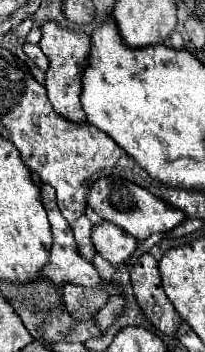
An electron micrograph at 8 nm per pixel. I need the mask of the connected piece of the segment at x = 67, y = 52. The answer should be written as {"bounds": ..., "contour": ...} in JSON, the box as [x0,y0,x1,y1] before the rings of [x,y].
{"bounds":[41,21,91,123],"contour":[[[49,21],[41,27],[43,31],[43,39],[41,39],[41,49],[43,53],[49,57],[49,69],[45,73],[45,89],[47,89],[47,97],[53,105],[53,109],[73,121],[73,123],[85,123],[87,117],[83,113],[83,107],[81,107],[81,73],[85,69],[85,65],[89,65],[89,53],[91,53],[91,37],[85,35],[85,33],[79,33],[79,31],[69,31],[69,29],[63,29],[59,27],[57,23]]]}

